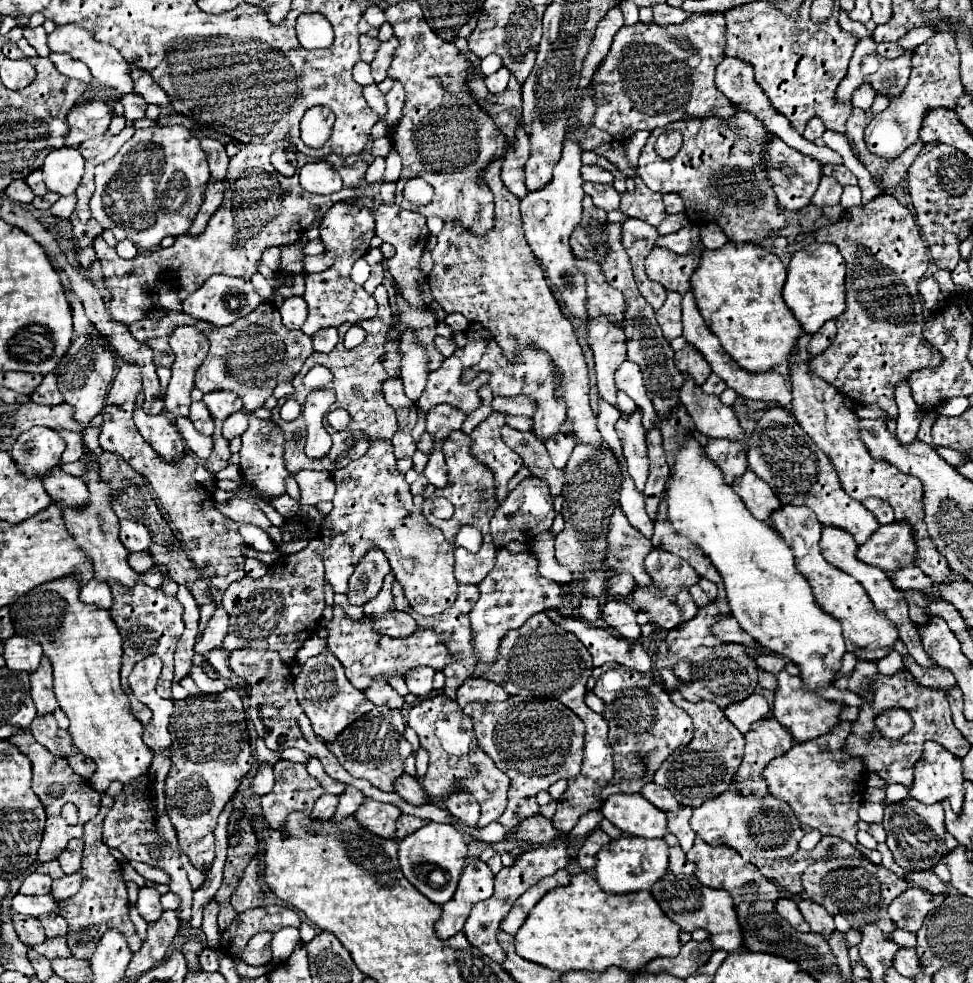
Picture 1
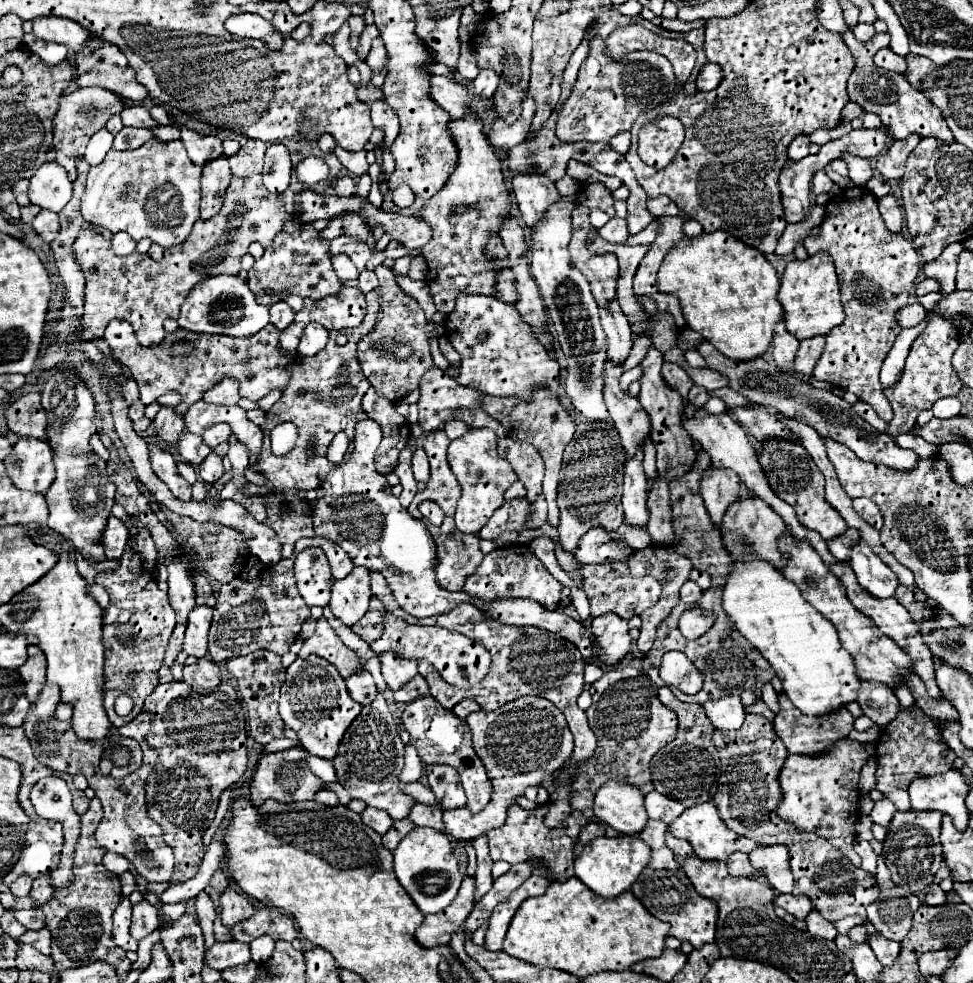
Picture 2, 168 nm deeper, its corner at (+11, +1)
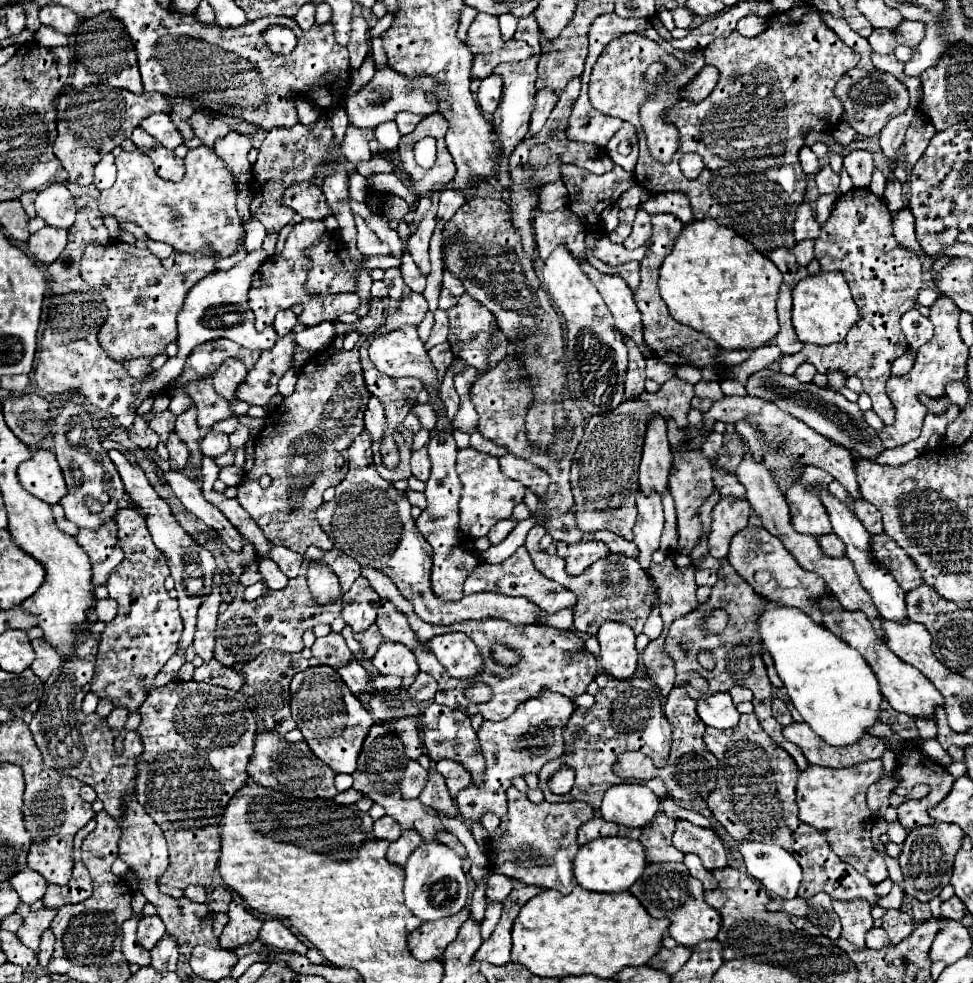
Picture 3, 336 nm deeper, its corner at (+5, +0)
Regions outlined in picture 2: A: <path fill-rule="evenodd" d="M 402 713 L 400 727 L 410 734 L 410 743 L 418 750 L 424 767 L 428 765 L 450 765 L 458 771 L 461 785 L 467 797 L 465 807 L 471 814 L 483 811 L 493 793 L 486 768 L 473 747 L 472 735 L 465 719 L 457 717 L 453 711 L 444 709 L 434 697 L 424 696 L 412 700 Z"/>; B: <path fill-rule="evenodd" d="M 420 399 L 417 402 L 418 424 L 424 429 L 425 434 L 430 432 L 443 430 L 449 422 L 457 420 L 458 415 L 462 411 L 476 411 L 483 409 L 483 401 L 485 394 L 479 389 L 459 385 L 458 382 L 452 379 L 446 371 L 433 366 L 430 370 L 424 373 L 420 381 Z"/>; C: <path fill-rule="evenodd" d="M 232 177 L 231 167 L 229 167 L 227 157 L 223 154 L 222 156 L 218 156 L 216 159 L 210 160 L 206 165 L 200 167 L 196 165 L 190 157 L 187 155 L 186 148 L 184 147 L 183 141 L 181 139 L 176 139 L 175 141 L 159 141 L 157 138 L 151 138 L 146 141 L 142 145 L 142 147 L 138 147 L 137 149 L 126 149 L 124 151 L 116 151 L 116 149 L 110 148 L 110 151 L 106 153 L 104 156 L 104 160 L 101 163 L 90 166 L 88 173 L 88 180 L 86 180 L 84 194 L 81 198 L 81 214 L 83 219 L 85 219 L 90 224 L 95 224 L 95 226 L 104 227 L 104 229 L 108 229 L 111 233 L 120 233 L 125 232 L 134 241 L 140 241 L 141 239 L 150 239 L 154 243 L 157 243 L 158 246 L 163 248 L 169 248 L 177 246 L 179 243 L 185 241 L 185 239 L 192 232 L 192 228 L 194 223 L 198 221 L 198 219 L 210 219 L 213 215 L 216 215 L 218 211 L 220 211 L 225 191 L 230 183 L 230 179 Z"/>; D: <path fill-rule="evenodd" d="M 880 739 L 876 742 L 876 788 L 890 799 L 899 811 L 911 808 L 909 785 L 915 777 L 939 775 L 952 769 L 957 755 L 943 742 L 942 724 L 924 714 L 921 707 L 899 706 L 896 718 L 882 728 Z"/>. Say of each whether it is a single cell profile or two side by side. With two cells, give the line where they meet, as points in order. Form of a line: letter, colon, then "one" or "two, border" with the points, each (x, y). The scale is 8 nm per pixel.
A: one
B: one
C: two, border (203, 167), (199, 178), (200, 218)
D: one

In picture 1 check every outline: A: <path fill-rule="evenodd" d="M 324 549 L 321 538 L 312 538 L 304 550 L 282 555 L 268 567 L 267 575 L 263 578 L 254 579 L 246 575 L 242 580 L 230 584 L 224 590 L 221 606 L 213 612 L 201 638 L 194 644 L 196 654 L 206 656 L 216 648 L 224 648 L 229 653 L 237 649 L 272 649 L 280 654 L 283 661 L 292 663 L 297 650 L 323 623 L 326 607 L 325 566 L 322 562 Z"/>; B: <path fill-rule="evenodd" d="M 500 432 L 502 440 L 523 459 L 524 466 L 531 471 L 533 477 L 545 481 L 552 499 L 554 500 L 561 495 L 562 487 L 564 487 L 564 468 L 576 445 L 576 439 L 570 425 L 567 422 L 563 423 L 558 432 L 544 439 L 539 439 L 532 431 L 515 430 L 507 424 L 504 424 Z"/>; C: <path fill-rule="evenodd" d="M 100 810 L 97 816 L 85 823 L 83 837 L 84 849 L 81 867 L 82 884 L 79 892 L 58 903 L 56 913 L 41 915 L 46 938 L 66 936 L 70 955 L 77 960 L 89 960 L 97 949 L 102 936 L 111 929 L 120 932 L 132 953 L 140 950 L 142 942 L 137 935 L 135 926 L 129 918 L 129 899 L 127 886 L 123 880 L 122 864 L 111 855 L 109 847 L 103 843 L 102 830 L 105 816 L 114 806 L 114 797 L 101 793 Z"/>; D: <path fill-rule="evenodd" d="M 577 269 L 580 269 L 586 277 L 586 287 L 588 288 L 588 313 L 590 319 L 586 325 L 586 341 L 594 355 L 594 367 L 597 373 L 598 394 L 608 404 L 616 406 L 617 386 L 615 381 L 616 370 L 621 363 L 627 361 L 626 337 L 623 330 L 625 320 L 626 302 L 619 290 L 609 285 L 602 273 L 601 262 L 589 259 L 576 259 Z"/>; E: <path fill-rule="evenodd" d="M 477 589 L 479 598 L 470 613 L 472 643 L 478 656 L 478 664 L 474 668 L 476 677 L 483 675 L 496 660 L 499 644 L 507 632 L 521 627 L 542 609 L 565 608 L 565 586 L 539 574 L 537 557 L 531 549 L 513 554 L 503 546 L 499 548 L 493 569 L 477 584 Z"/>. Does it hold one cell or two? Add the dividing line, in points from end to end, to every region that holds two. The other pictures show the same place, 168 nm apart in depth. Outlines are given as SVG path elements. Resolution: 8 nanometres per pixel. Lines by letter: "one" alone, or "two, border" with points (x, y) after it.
A: two, border (220, 606), (228, 615), (228, 626), (226, 634), (222, 639), (222, 647)
B: two, border (542, 439), (541, 441), (547, 450), (552, 464), (563, 469)
C: two, border (55, 913), (58, 913), (66, 921), (66, 935)
D: two, border (590, 319), (603, 316), (615, 325), (622, 327)
E: one

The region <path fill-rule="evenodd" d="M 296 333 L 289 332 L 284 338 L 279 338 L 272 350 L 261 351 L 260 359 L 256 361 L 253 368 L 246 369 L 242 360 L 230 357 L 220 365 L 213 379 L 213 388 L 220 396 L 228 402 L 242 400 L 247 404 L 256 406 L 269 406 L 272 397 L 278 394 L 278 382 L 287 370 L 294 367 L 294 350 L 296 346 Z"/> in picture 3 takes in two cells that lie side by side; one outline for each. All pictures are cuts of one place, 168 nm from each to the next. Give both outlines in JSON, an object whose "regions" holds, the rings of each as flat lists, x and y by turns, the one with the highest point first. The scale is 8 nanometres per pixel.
{"regions":[[[289,332,279,338,272,350,261,351,260,359,248,370,240,387,236,400,256,406,269,406,272,397,278,394,278,382,287,370,294,367,296,333]],[[230,357,216,369,214,376,211,376,213,388,229,403,233,402,236,400,236,390,240,387,240,383,243,382,247,373,248,369,242,360]]]}

